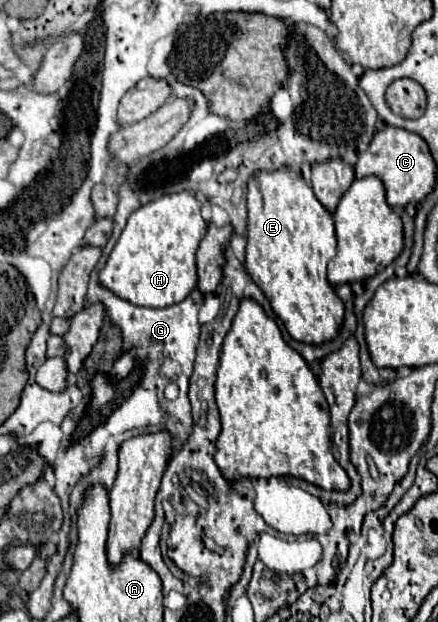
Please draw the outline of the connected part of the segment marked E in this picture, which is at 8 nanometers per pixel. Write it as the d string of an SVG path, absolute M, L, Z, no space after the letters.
M279 169L271 173L257 173L249 181L247 209L249 209L249 233L247 233L247 253L245 267L251 279L259 285L271 303L273 313L283 321L289 335L307 345L323 345L333 341L345 319L345 307L335 293L335 287L327 281L327 265L337 253L335 225L331 213L315 199L313 189L303 177L297 177L289 169Z

